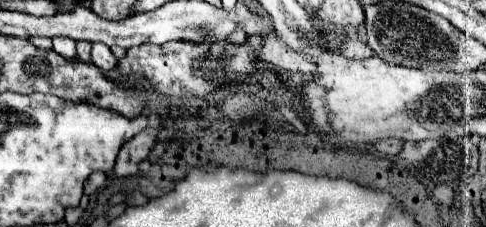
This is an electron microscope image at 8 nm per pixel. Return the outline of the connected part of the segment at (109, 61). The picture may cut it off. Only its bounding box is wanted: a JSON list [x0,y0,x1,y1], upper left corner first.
[91,43,117,73]

